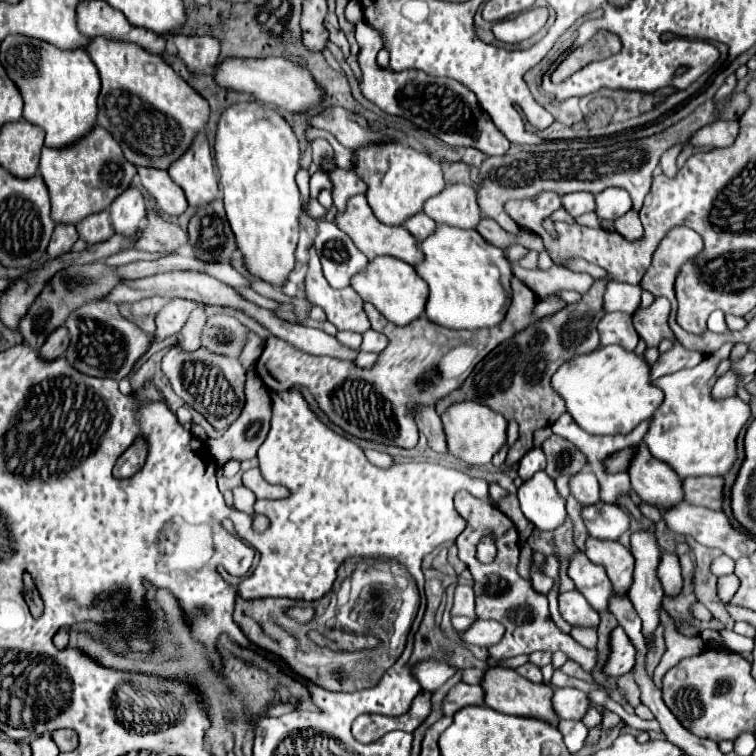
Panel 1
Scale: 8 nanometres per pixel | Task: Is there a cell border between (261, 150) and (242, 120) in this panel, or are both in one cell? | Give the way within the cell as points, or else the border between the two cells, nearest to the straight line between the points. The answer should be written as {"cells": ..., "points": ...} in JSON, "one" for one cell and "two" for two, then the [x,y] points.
{"cells":"one","points":[[245,137]]}

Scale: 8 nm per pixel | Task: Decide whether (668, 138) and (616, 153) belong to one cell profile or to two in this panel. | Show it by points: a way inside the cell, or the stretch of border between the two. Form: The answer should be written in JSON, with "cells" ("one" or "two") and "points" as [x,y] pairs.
{"cells":"one","points":[[644,145]]}

